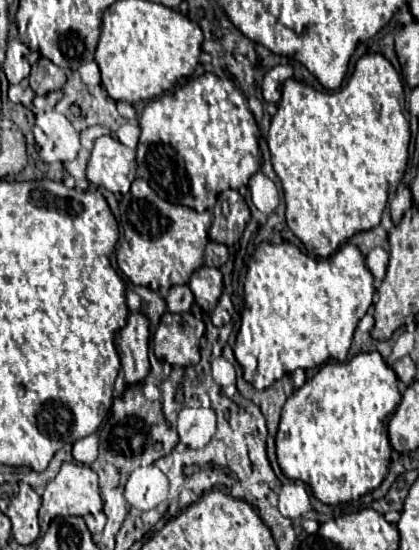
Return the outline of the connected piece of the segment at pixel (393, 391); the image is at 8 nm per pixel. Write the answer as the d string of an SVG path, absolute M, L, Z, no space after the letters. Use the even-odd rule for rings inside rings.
M378 351L358 353L348 363L322 365L318 373L308 379L304 387L296 389L282 407L276 433L276 455L282 473L288 479L304 481L312 489L312 495L326 505L354 501L374 491L388 473L392 453L392 445L388 441L388 421L400 399L398 377Z

